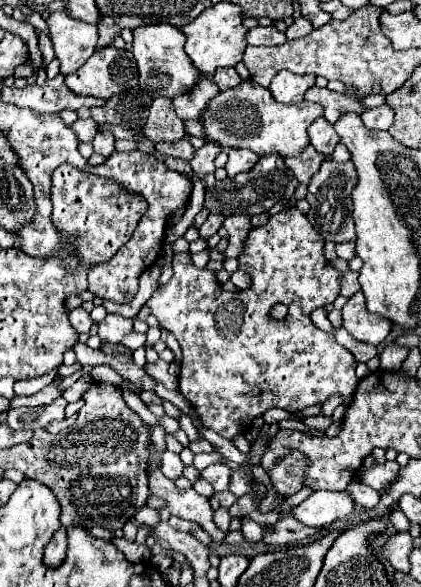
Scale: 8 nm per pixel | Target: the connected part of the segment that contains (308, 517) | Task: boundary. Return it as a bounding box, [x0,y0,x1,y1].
[292,491,356,527]

